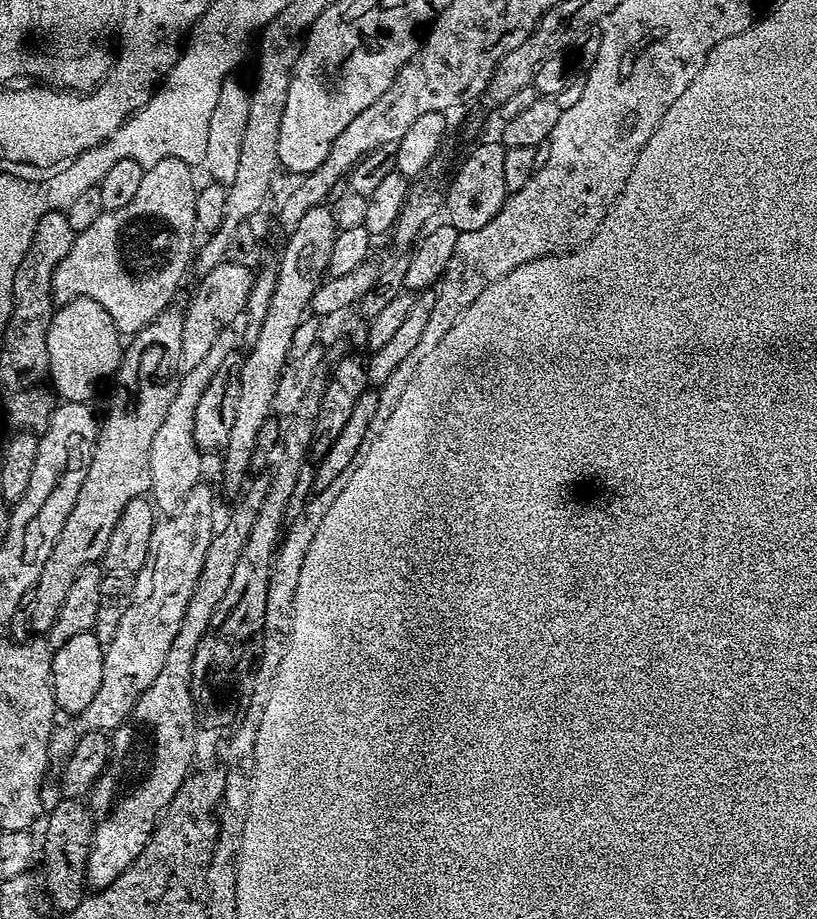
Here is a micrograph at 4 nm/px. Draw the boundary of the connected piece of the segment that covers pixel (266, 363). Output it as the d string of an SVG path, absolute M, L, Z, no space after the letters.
M317 206L306 210L306 214L302 214L302 222L298 222L298 226L287 233L288 241L284 244L284 253L276 268L276 285L274 294L270 294L270 306L266 306L266 318L262 318L255 329L256 341L240 365L238 410L234 414L234 426L230 429L230 442L226 442L222 449L224 488L228 492L236 494L245 487L244 478L252 468L256 435L262 422L273 415L274 390L278 390L278 378L289 361L290 338L294 338L294 330L298 330L306 318L314 290L318 290L320 281L325 279L337 231L336 215L331 207Z

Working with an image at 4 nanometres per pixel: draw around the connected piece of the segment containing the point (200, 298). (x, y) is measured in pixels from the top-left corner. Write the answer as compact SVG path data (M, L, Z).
M226 259L199 277L200 285L197 286L188 308L183 309L181 369L187 370L198 366L198 362L206 358L210 346L214 346L218 334L229 327L227 324L234 323L239 316L242 316L248 306L253 279L254 272L249 265Z

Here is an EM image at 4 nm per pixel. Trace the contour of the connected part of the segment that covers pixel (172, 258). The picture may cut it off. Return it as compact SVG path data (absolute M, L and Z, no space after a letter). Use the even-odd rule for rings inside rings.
M162 158L152 168L147 169L142 178L142 186L138 186L138 194L126 206L113 212L102 213L86 230L76 234L74 246L70 246L70 254L58 262L52 279L52 299L57 305L65 304L75 296L94 298L110 318L114 318L114 326L120 331L121 337L131 338L138 330L142 330L158 314L169 311L172 299L180 288L188 268L194 264L194 249L197 247L198 229L194 202L198 184L192 181L193 165L182 162L178 158ZM132 228L132 264L124 261L128 252L128 232Z

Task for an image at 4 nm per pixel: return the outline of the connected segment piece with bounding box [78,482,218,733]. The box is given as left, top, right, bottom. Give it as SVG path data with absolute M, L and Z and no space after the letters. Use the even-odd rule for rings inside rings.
M207 482L195 484L190 490L190 494L186 494L186 498L181 502L180 509L177 512L165 515L163 518L157 519L154 530L150 534L150 550L146 554L146 562L142 566L142 570L136 573L132 580L132 601L126 610L126 614L122 617L122 623L118 625L118 634L114 634L114 638L106 645L104 649L104 661L102 662L102 686L98 686L98 694L94 694L94 702L90 702L90 706L86 706L86 710L82 710L78 717L78 723L84 732L102 732L107 733L109 730L123 724L129 716L132 715L132 708L138 702L138 698L150 686L150 682L154 682L154 678L158 678L162 665L166 662L166 654L170 654L170 646L174 646L174 638L178 635L178 626L182 622L182 614L186 614L186 606L190 606L190 598L194 594L194 590L198 586L198 574L202 574L202 562L206 562L206 550L210 547L212 541L212 533L218 524L218 516L216 520L216 500L212 497L212 488Z

